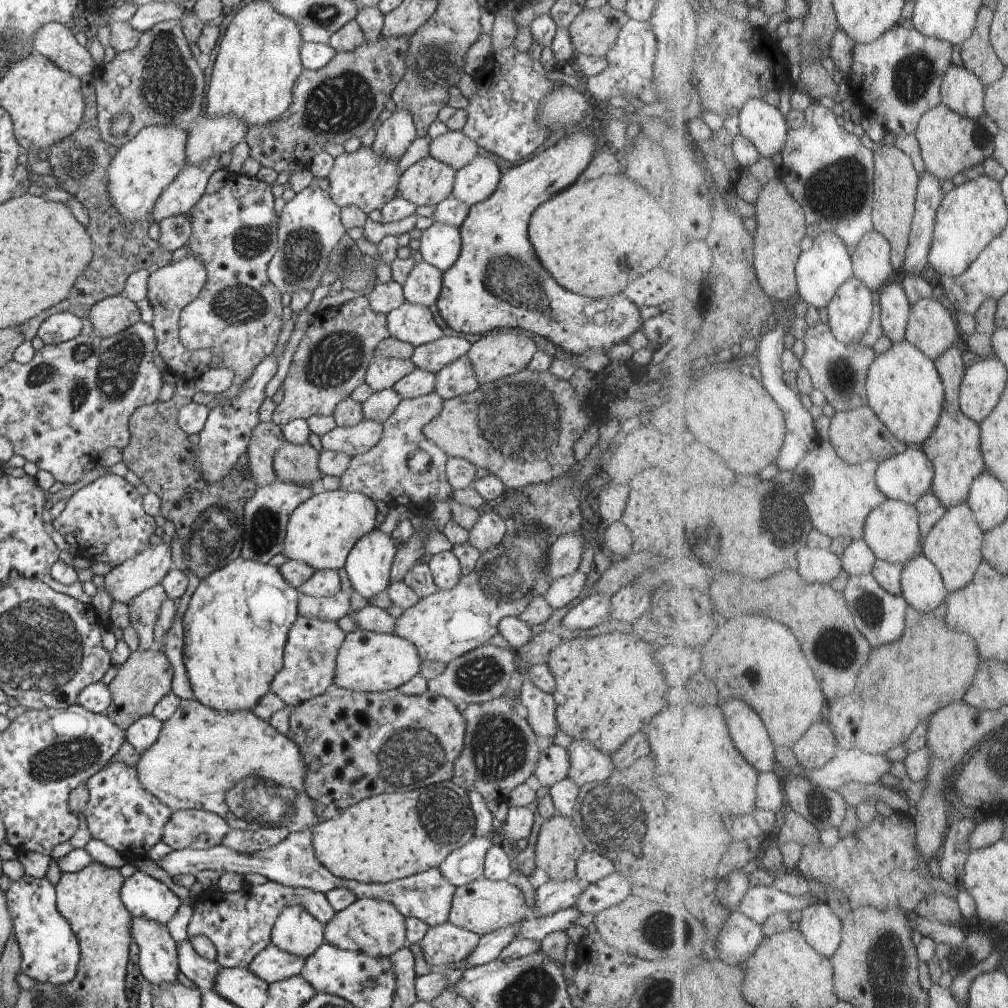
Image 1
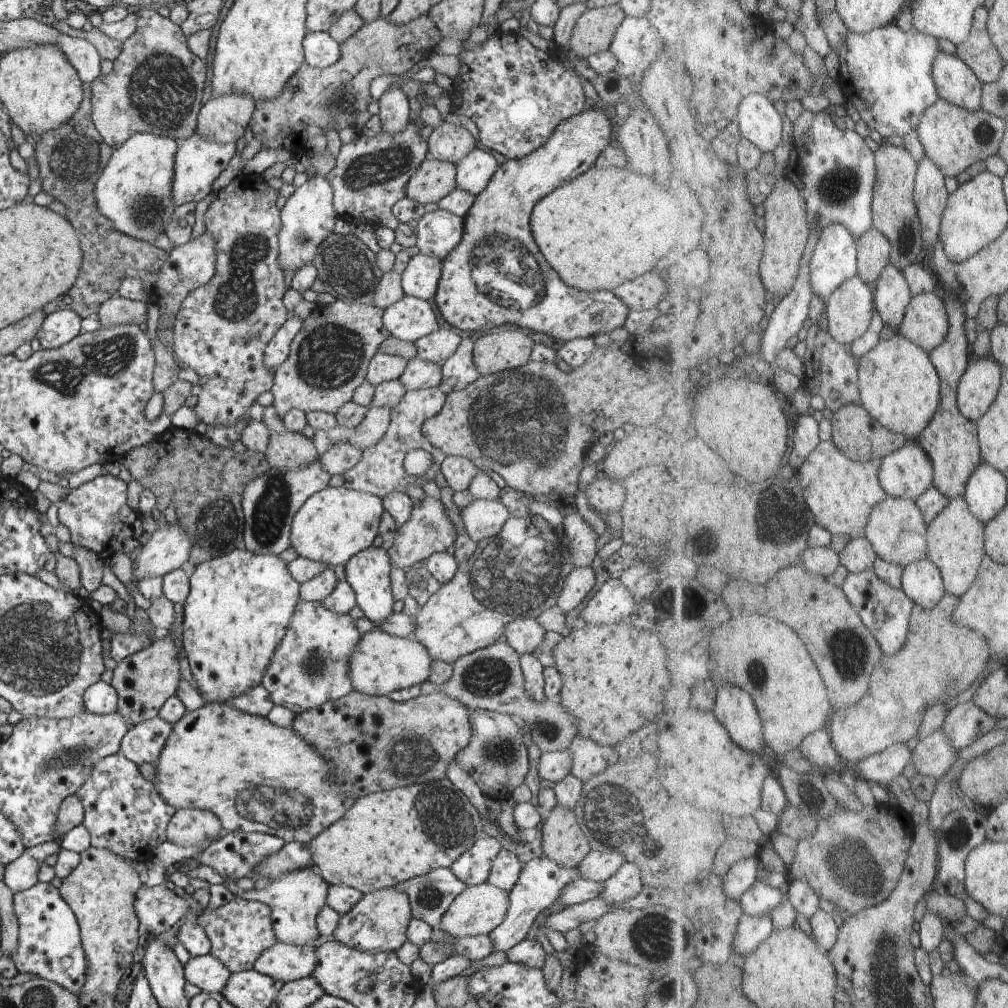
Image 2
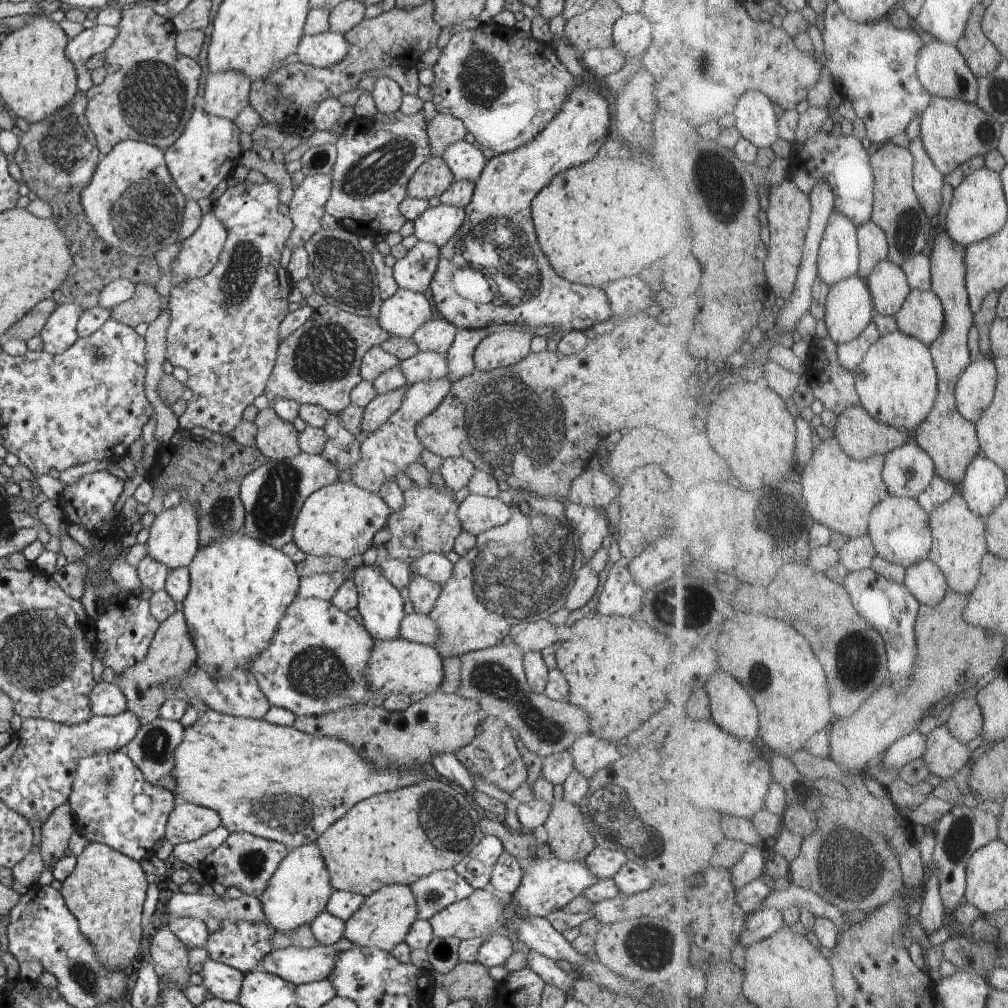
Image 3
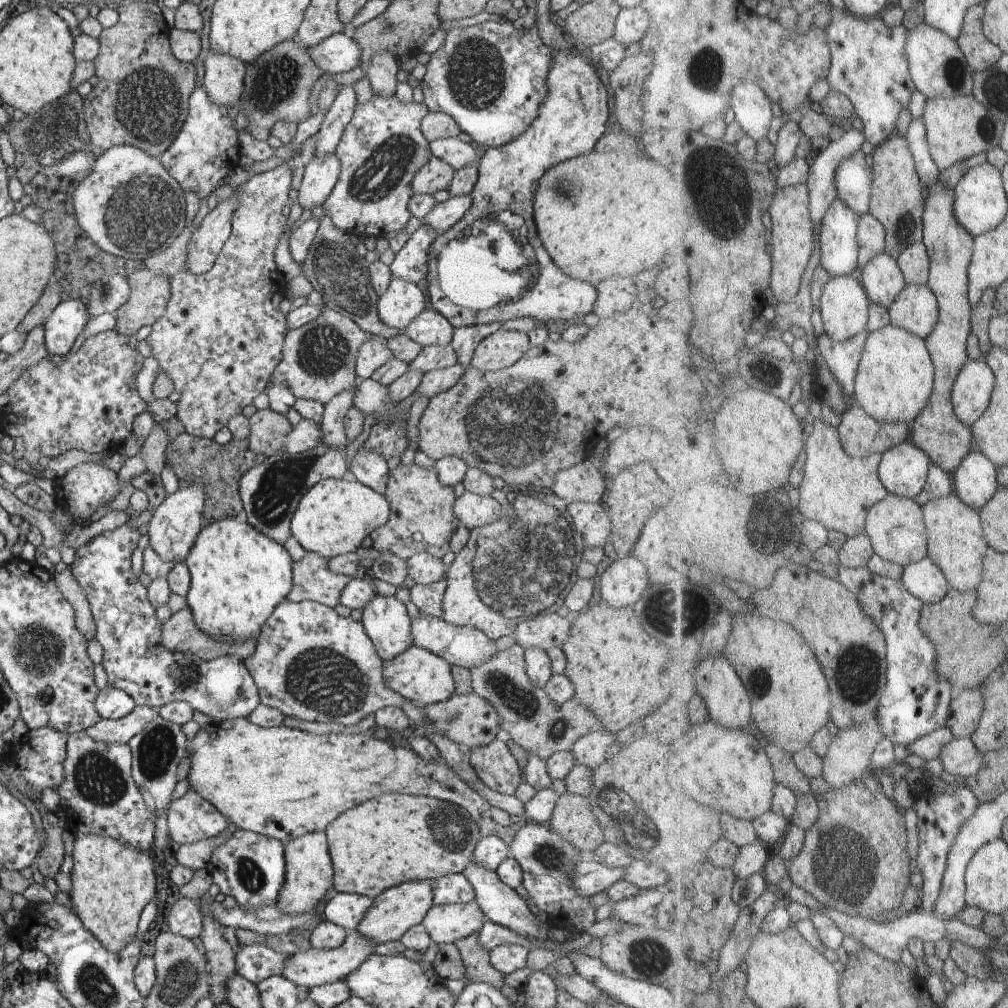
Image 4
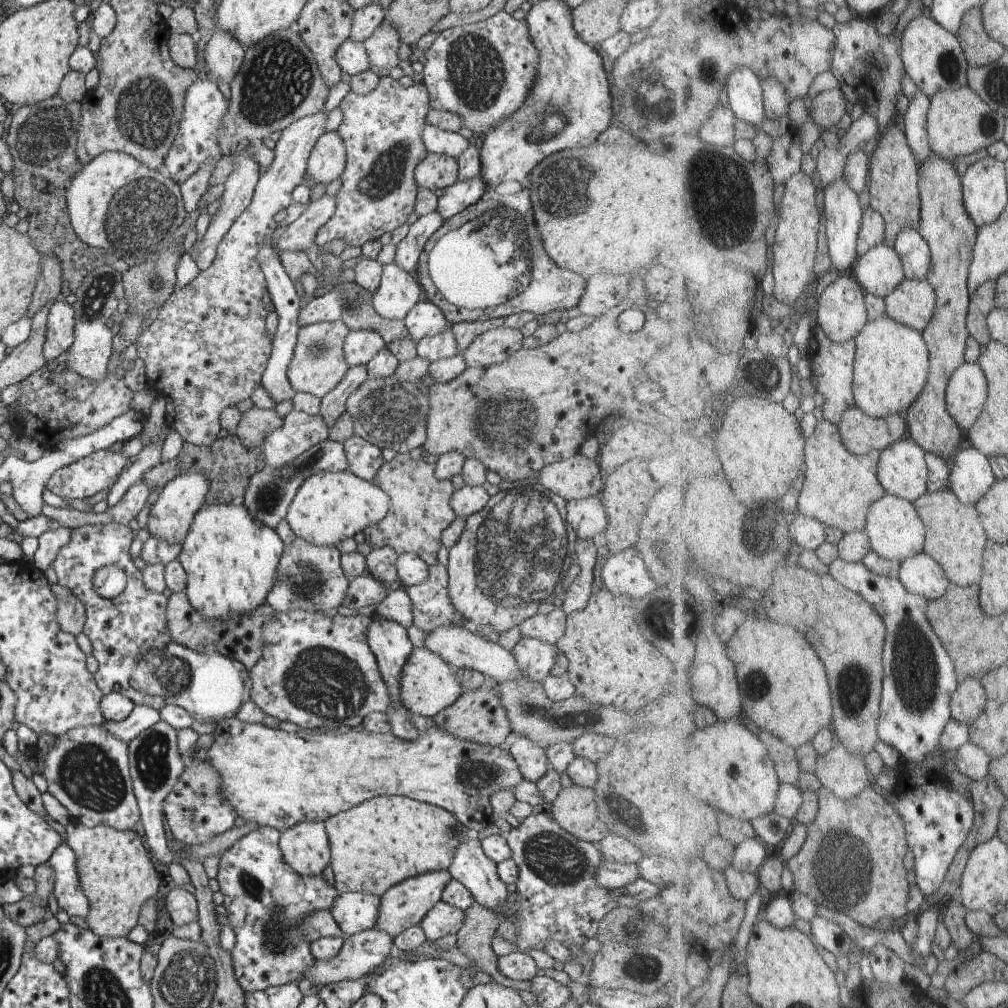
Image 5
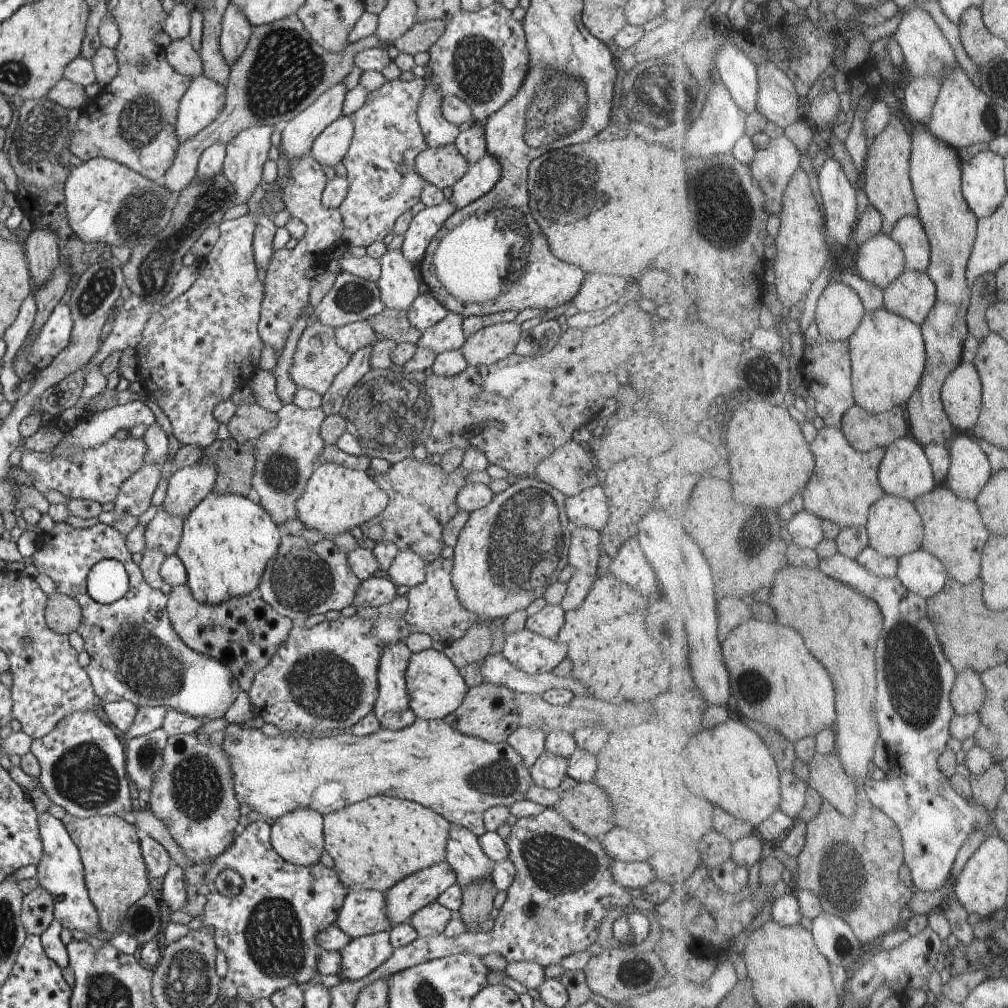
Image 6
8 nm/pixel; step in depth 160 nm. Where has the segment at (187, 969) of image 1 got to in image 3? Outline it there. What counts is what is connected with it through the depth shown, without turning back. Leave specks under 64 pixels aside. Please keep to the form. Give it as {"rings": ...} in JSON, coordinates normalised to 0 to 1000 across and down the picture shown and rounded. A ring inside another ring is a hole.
{"rings":[[[208,948],[199,956],[200,977],[221,993],[235,994],[242,965]]]}

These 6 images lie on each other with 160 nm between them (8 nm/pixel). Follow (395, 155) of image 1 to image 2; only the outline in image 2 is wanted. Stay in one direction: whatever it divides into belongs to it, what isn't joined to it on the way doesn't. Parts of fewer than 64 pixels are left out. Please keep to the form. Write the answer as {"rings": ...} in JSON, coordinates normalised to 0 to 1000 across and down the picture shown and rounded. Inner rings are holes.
{"rings":[[[398,88],[383,89],[377,96],[376,103],[380,131],[393,133],[393,131],[399,131],[408,122],[406,114],[408,114],[409,105]]]}

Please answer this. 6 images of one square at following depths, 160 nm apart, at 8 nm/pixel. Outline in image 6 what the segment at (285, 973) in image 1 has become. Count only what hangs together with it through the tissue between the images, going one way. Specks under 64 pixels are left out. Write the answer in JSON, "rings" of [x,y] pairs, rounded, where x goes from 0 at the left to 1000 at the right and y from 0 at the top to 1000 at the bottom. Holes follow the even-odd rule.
{"rings":[[[386,924],[349,932],[336,944],[339,954],[334,967],[338,972],[357,972],[385,952],[390,941]]]}

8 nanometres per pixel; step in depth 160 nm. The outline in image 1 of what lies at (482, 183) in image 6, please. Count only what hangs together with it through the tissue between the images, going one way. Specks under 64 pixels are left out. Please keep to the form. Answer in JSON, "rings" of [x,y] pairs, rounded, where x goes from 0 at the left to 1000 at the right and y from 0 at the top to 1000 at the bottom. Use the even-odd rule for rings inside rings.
{"rings":[[[431,219],[429,224],[419,229],[416,249],[426,263],[442,270],[455,255],[457,232],[454,225]]]}

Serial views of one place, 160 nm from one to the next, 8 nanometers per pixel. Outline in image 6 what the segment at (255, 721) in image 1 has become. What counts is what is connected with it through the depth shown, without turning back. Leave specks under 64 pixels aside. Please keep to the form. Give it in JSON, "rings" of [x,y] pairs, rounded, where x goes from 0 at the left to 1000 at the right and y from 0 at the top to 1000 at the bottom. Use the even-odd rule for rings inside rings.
{"rings":[[[413,713],[397,724],[377,721],[368,729],[352,729],[349,724],[313,732],[306,728],[278,728],[265,730],[260,723],[244,717],[226,717],[222,723],[219,742],[226,751],[231,781],[236,796],[245,798],[266,813],[275,814],[296,803],[312,803],[319,810],[371,789],[385,789],[405,793],[428,802],[448,819],[463,821],[472,829],[482,825],[479,808],[485,801],[500,799],[505,802],[522,790],[528,778],[527,766],[518,751],[502,737],[485,737],[458,728],[439,713]]]}

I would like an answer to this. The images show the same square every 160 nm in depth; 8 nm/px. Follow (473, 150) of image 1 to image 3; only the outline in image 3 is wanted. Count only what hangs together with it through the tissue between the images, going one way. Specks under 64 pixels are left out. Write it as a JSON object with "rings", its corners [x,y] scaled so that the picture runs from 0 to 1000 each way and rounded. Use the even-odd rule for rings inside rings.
{"rings":[[[440,112],[431,115],[424,124],[423,131],[429,156],[438,155],[447,143],[460,140],[460,135],[464,133],[461,123],[455,117]]]}

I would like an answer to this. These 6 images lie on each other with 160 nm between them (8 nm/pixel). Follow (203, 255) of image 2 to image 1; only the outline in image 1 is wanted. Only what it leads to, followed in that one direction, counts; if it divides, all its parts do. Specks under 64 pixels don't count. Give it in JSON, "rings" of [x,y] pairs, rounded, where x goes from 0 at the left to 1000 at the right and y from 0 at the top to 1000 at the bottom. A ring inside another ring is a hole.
{"rings":[[[187,252],[174,262],[166,260],[155,263],[146,280],[145,296],[149,304],[153,298],[151,322],[156,335],[155,351],[163,357],[165,367],[175,374],[176,379],[196,377],[204,368],[216,366],[219,361],[219,347],[216,344],[188,348],[178,336],[178,312],[196,294],[204,277],[202,261],[194,257],[191,252]]]}

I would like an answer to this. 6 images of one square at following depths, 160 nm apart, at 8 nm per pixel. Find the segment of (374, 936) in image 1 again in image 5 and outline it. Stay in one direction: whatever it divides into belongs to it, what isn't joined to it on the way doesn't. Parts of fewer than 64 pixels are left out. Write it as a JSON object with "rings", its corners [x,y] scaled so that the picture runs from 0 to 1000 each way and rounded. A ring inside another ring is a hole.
{"rings":[[[445,864],[424,865],[388,879],[378,890],[372,921],[392,930],[404,921],[417,918],[423,906],[438,893],[440,880],[447,872]]]}

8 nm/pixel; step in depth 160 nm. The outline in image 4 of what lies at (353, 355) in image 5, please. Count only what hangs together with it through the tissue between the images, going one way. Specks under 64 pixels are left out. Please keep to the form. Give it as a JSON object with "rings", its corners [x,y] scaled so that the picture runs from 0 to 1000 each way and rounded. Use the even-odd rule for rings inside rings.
{"rings":[[[371,333],[357,343],[352,359],[352,370],[359,376],[367,376],[372,367],[391,355],[385,345],[384,336]]]}

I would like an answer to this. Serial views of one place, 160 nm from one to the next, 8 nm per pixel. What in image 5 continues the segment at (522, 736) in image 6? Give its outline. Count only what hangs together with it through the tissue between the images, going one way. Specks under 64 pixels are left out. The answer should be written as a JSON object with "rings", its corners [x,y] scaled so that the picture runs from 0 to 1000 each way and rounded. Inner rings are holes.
{"rings":[[[514,732],[506,742],[507,749],[514,757],[516,768],[523,775],[533,777],[546,762],[543,748],[525,732]]]}

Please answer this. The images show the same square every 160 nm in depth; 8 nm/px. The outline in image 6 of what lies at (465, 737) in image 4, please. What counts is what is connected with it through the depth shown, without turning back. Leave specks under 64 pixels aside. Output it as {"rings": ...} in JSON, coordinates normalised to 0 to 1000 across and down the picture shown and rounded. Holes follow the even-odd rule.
{"rings":[[[484,677],[466,682],[456,700],[440,714],[454,726],[485,737],[502,737],[515,721],[510,688],[501,681]]]}

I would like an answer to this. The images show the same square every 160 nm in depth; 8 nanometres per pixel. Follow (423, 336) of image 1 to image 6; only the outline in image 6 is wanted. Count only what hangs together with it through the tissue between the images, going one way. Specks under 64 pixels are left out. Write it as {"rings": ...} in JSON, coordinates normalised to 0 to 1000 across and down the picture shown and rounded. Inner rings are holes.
{"rings":[[[384,247],[378,257],[378,273],[374,283],[383,307],[403,309],[417,293],[417,280],[411,265],[398,247]]]}

